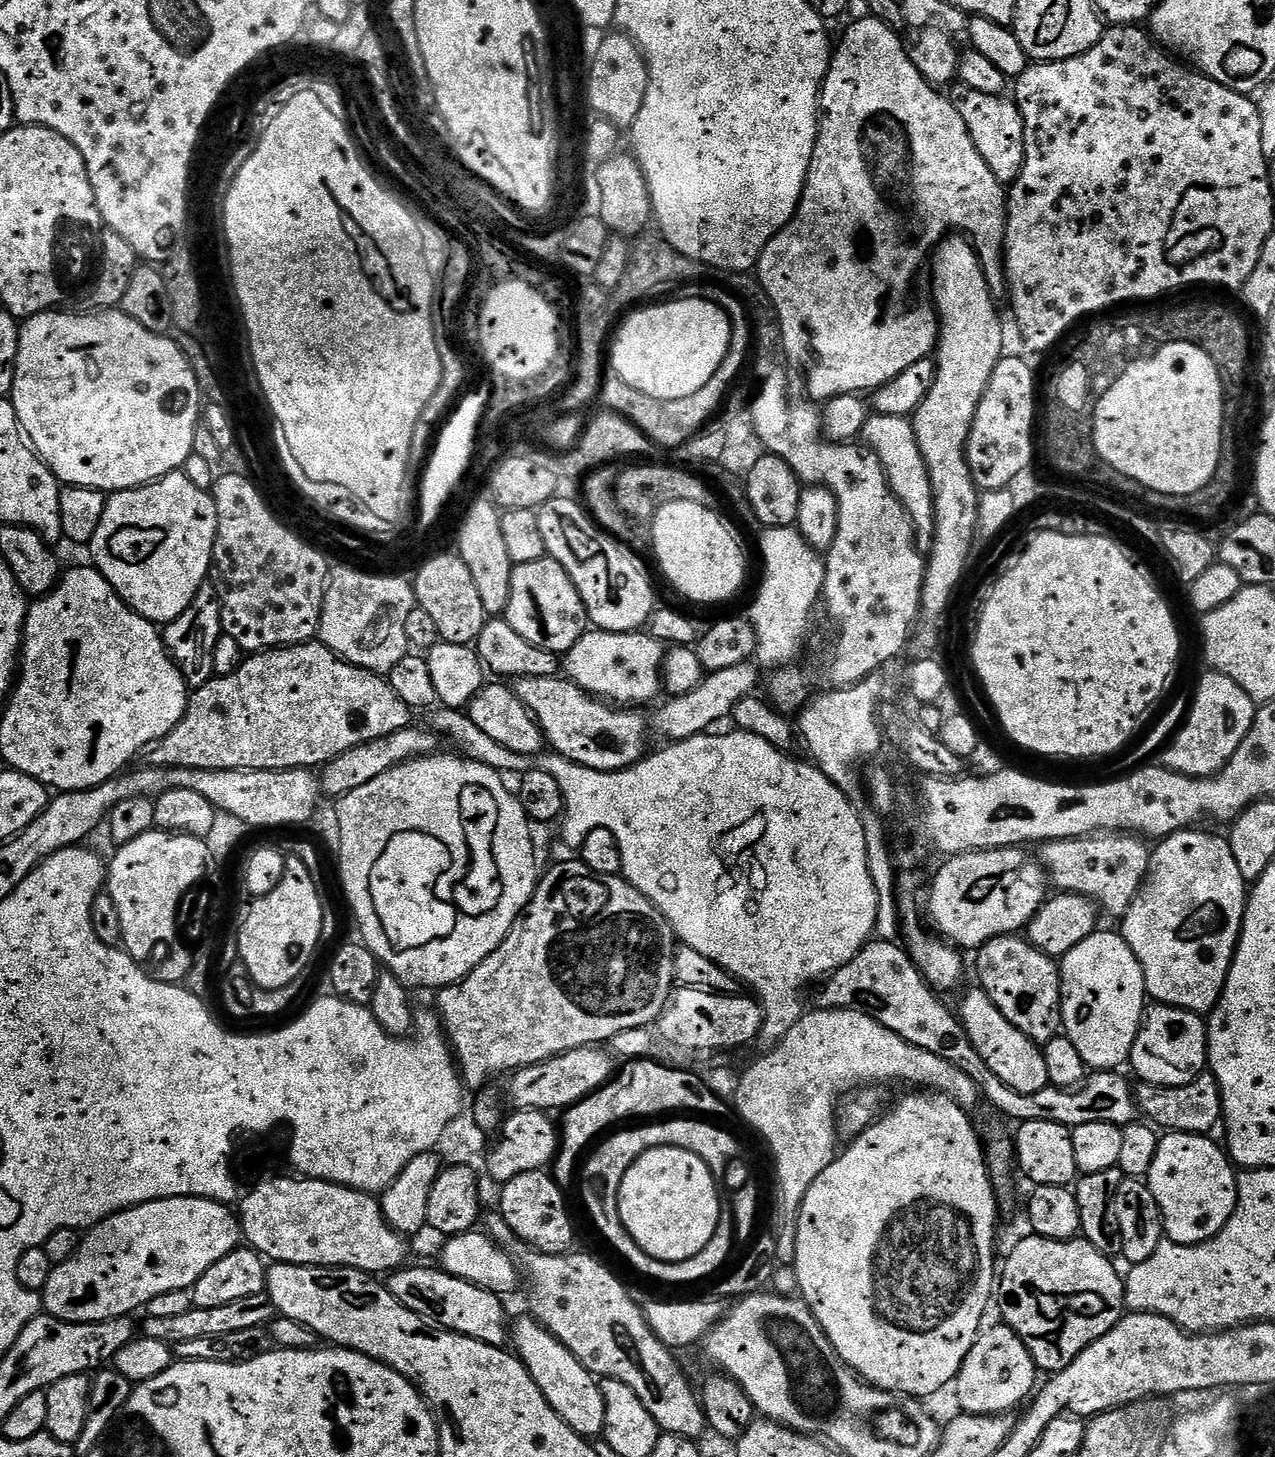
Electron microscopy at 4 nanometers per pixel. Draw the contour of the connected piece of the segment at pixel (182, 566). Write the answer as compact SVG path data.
M181 470L153 484L113 492L90 545L91 563L132 611L157 626L176 620L209 579L218 530L211 491L194 486Z

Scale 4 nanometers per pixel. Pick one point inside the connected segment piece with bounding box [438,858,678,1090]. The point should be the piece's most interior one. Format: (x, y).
(591, 956)

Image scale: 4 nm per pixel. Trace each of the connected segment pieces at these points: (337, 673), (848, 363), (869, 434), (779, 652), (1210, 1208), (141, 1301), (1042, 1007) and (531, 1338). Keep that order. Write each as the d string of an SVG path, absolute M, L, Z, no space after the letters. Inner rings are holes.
M313 642L290 646L289 648L271 648L268 652L249 655L240 663L238 670L234 670L234 674L216 676L210 682L206 682L206 686L195 689L191 693L188 709L184 711L184 716L178 722L178 726L174 726L174 730L170 730L170 734L166 734L164 739L151 749L151 763L157 768L184 767L208 771L276 772L292 768L316 770L323 765L329 764L331 760L338 758L340 754L346 754L354 746L362 746L366 742L386 738L398 730L409 727L413 723L412 716L414 716L413 709L408 708L406 702L402 702L402 698L398 698L398 694L394 694L394 690L388 685L387 679L383 675L367 672L365 668L359 668L348 663L341 656L337 656L336 653L330 651L325 644Z
M869 15L861 20L852 20L849 23L849 28L845 30L840 36L840 41L835 41L834 51L832 53L832 60L828 64L828 73L824 79L824 84L820 88L820 129L816 135L816 145L814 146L814 154L810 158L810 170L806 174L806 182L802 190L802 198L796 207L796 214L792 217L792 221L784 228L777 232L767 246L764 248L763 254L760 256L760 263L758 265L758 279L762 287L766 290L766 294L770 298L770 302L776 307L776 319L780 325L780 339L779 343L784 344L784 348L788 352L804 352L800 356L800 368L804 371L804 380L808 383L807 395L816 402L827 402L833 400L835 396L851 396L853 394L864 394L864 391L875 390L882 387L884 384L890 382L894 378L898 378L904 370L909 369L910 366L916 362L922 362L923 359L929 358L935 353L936 345L940 338L940 322L936 315L935 307L931 303L920 304L917 308L912 308L912 304L908 299L912 296L912 283L916 280L916 275L920 272L920 267L929 263L930 257L937 244L945 239L949 234L963 234L965 237L971 238L974 241L974 247L977 256L980 257L980 265L984 267L984 273L988 279L988 284L991 286L993 293L1000 294L1005 291L1006 277L1004 274L1004 235L1006 234L1006 222L1008 221L1008 198L1006 195L1005 185L998 182L998 178L994 178L994 174L990 170L990 166L986 166L986 162L982 158L982 154L978 154L978 150L974 146L974 142L970 138L970 134L966 130L966 122L962 122L962 114L958 114L958 110L952 104L951 99L946 95L943 96L941 89L936 87L926 79L918 70L918 66L912 61L909 49L904 49L904 40L899 31L896 31L886 22L880 21L876 16Z
M869 415L864 423L862 436L867 447L878 454L885 474L888 475L888 484L892 493L904 503L905 510L910 514L917 514L924 520L931 521L935 517L934 498L930 486L930 474L926 470L926 462L922 458L922 450L918 450L918 438L914 434L914 426L907 416L880 416Z
M764 528L760 536L760 552L764 555L764 581L756 592L756 601L752 609L746 612L747 619L752 621L756 631L758 660L765 669L781 669L797 663L800 651L804 648L804 639L808 636L808 627L812 624L812 611L817 611L824 591L824 560L821 553L815 552L804 541L799 530L791 528Z
M1168 1132L1161 1135L1158 1154L1154 1154L1154 1166L1150 1166L1146 1183L1154 1194L1164 1219L1164 1234L1175 1244L1201 1244L1216 1236L1236 1209L1236 1178L1234 1167L1227 1151L1220 1148L1207 1135L1195 1132Z
M197 1196L139 1204L101 1220L81 1239L72 1257L53 1267L42 1293L42 1308L47 1315L71 1324L132 1316L158 1294L191 1289L214 1262L241 1244L240 1221L227 1204Z
M1020 934L996 936L984 943L975 956L979 987L1014 1027L1041 1046L1057 1036L1062 1028L1060 969L1053 957L1035 948Z
M524 1314L517 1324L515 1321L511 1325L510 1344L553 1410L580 1436L599 1437L606 1422L600 1380L588 1372L586 1366L582 1366L582 1362L578 1362L578 1358L574 1358L558 1338L554 1338L554 1334L540 1327L539 1320L533 1320L531 1315Z

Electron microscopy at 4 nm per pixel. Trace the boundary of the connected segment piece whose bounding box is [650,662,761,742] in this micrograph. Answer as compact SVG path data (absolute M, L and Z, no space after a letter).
M749 662L742 666L730 666L730 670L709 672L700 685L681 696L665 699L665 704L650 716L650 728L664 739L664 742L689 740L695 736L707 733L711 724L719 720L727 721L732 715L734 706L742 702L742 698L753 695L757 691L756 683L760 680L761 669L755 663Z

